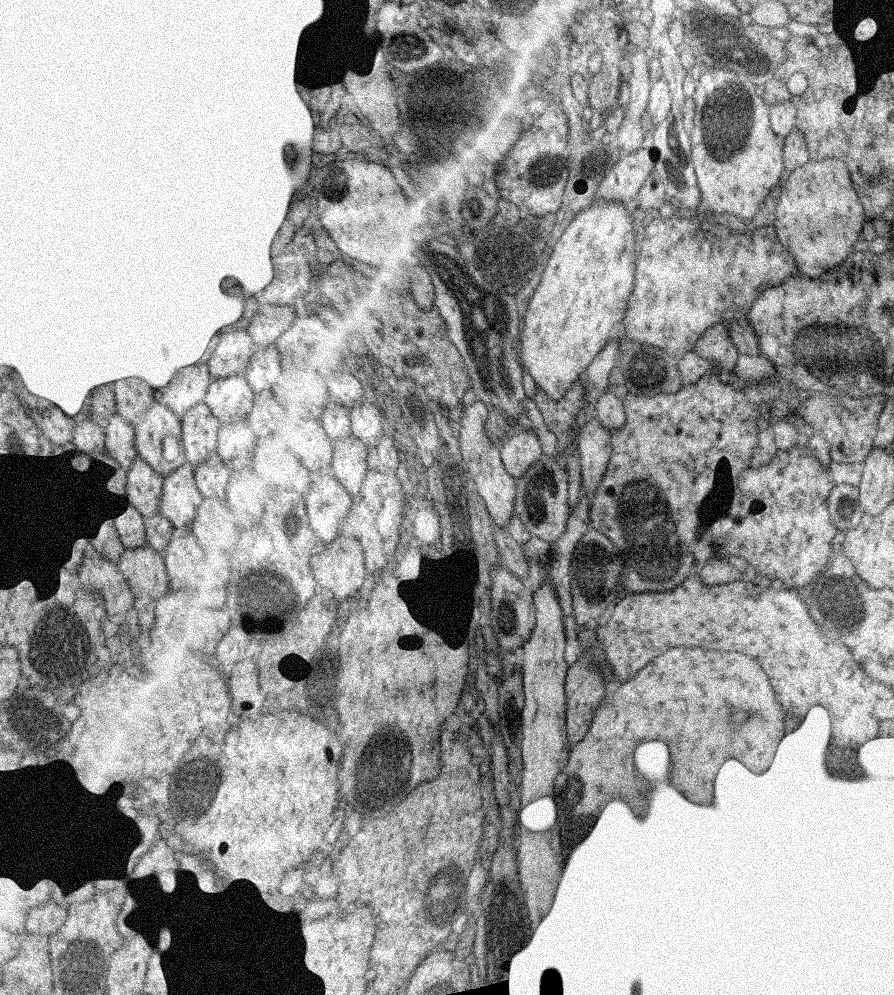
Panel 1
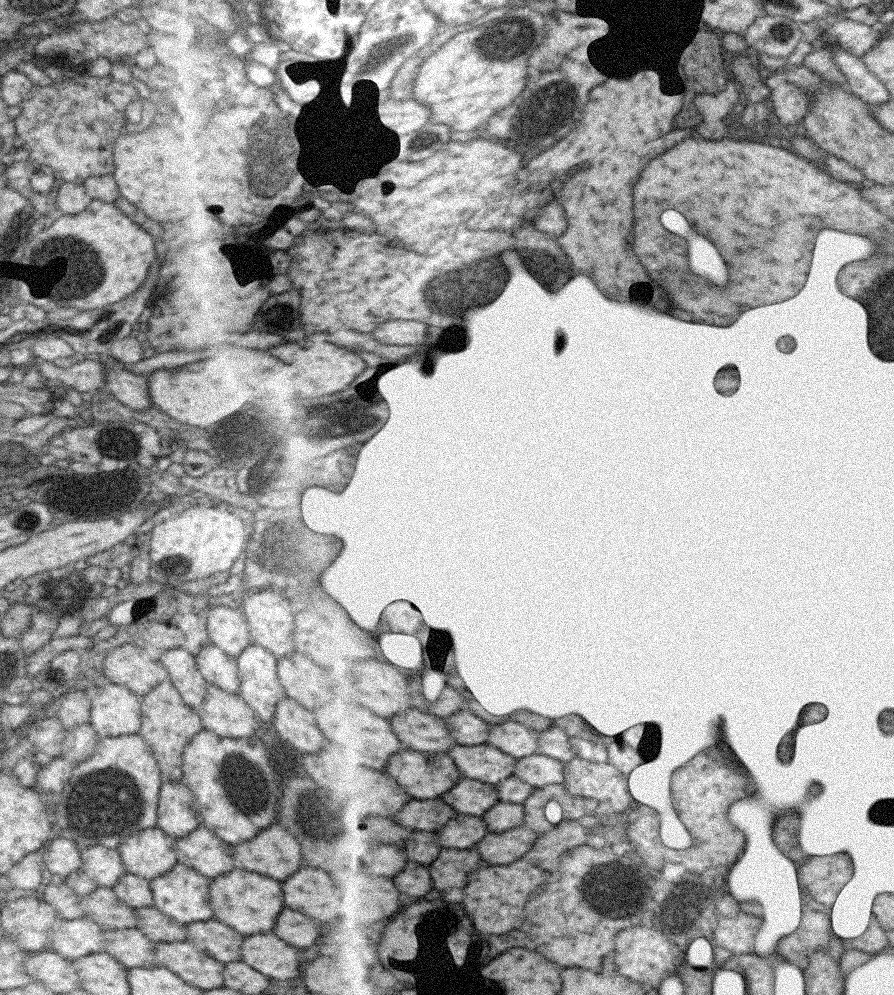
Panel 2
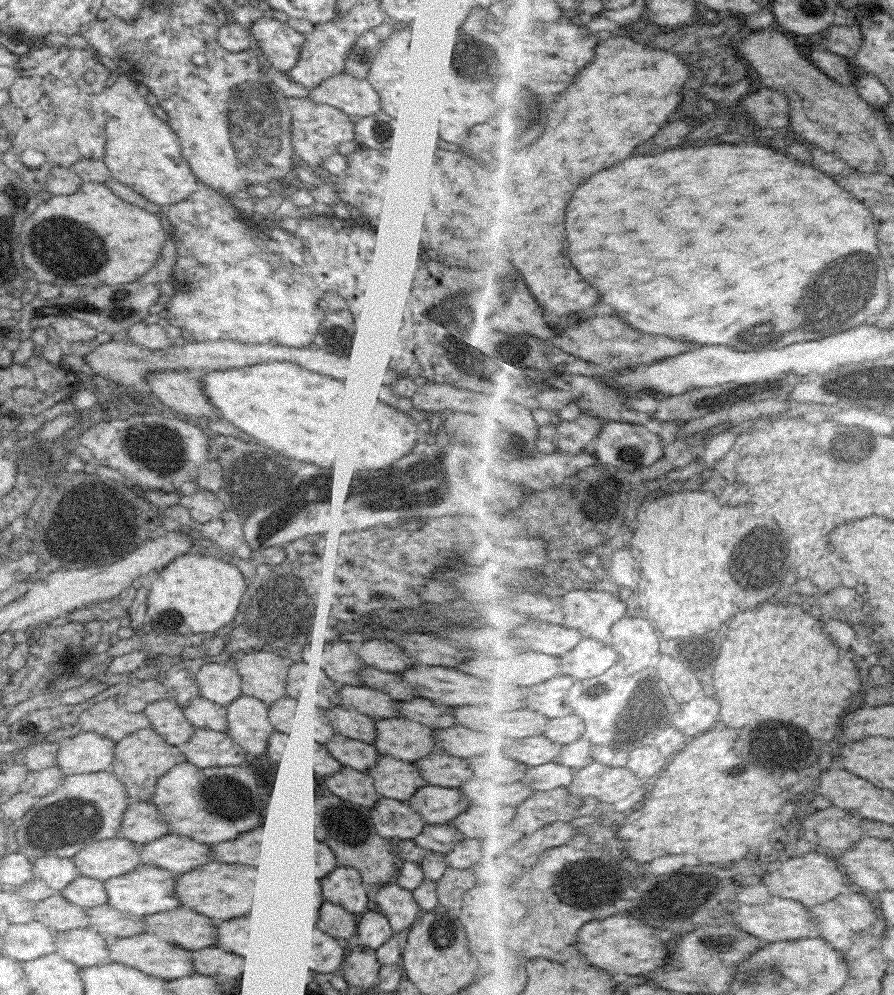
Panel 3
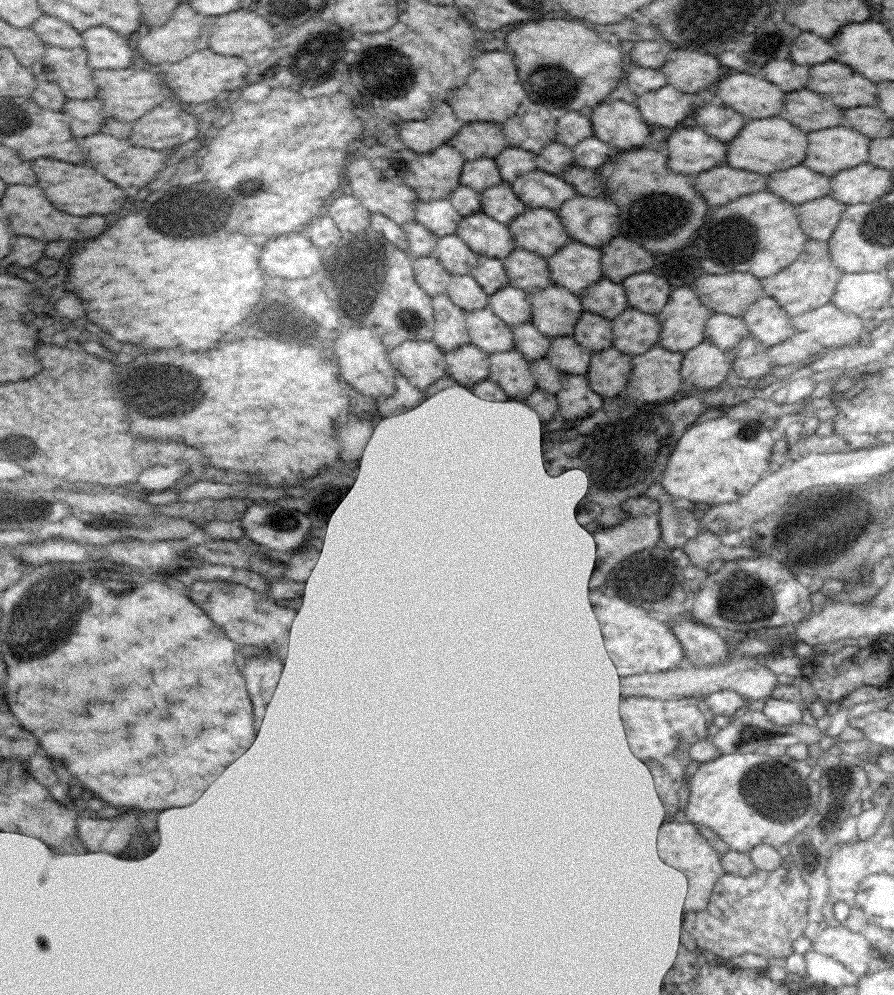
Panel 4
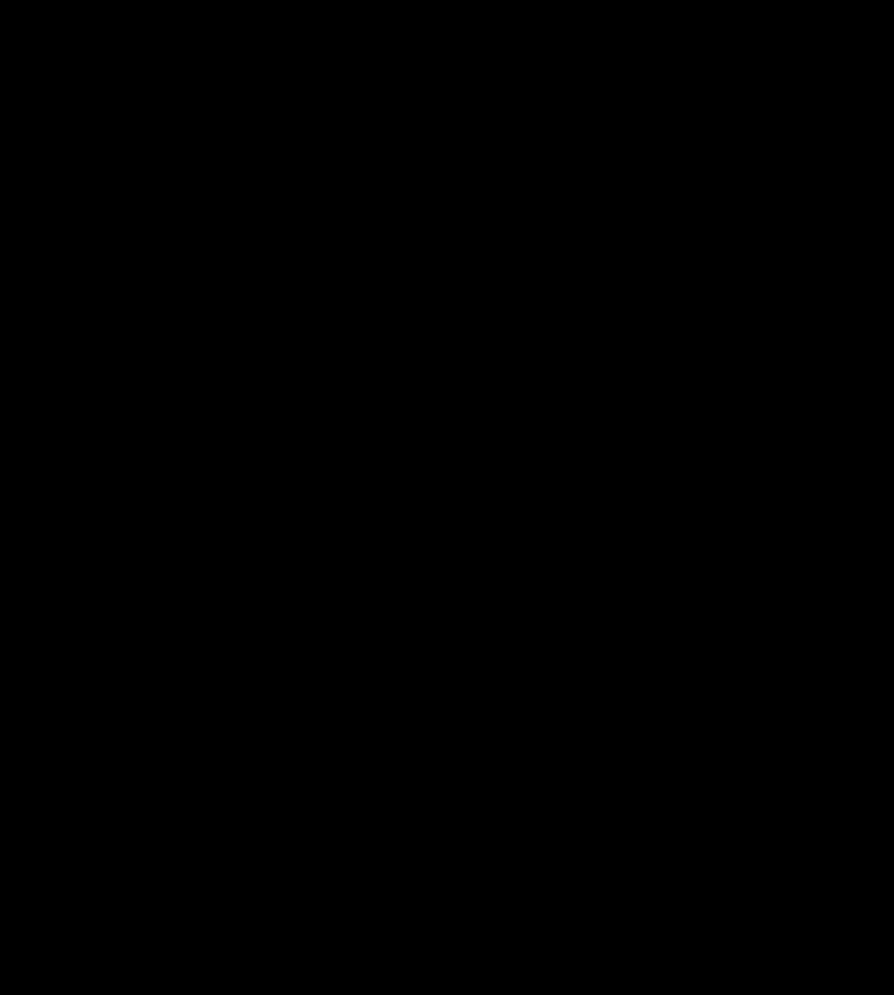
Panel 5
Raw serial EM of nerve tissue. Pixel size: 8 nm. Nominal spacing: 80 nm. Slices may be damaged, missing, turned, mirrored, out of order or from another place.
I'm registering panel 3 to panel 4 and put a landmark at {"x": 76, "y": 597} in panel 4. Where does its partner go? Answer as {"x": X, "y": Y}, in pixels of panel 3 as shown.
{"x": 803, "y": 313}

